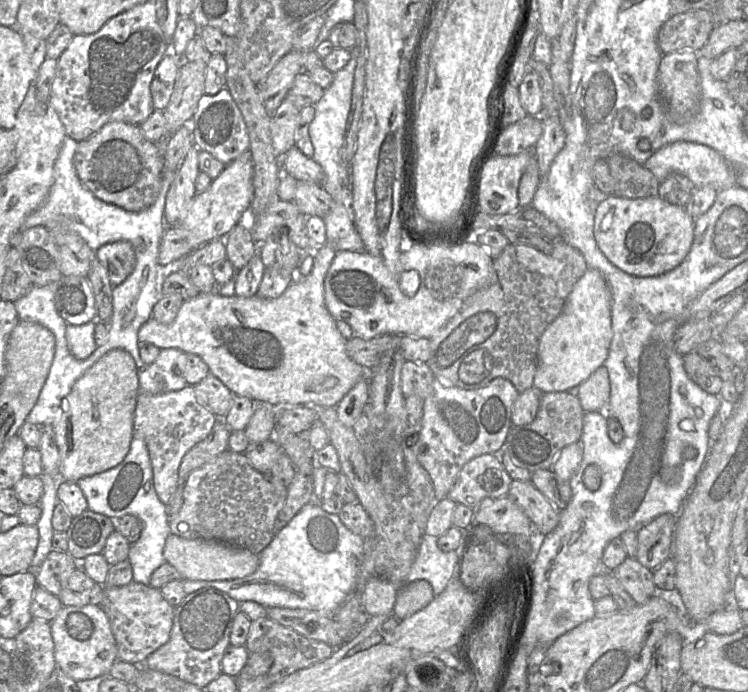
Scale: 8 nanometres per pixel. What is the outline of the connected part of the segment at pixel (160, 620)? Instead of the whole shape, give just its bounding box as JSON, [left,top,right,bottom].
[100,581,174,664]

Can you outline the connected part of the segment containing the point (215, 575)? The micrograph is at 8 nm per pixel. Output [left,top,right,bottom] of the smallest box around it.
[164,534,259,581]

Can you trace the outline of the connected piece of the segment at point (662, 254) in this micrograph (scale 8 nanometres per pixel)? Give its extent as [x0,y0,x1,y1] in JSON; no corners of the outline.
[594,195,695,277]

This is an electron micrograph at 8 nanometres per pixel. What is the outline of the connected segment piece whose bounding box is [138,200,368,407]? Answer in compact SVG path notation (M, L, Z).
M276 200L268 204L260 214L254 214L250 207L239 223L251 231L258 248L275 230L284 226L288 229L290 240L298 249L302 252L313 252L314 263L311 272L305 277L295 277L281 296L265 299L257 295L226 297L217 291L200 293L182 303L175 320L170 324L162 324L151 317L138 331L139 342L152 343L160 349L176 348L185 353L198 355L208 365L210 374L221 380L234 395L247 397L254 402L269 403L275 407L336 407L354 385L367 376L368 371L348 356L347 340L339 332L336 320L326 307L324 281L336 251L328 244L312 245L307 232L306 218L294 202Z

